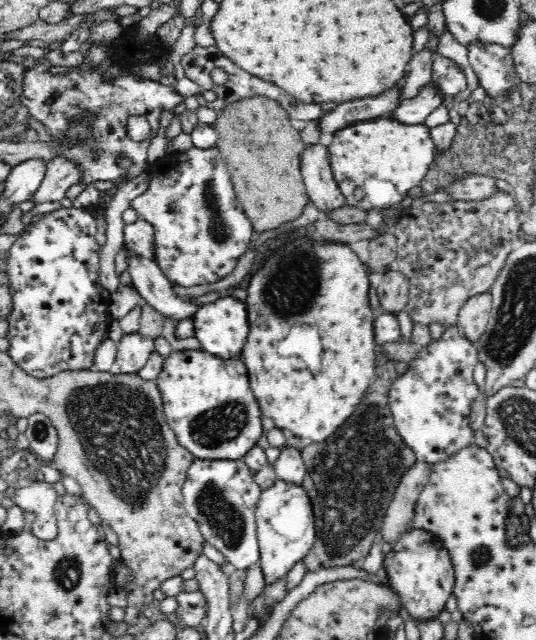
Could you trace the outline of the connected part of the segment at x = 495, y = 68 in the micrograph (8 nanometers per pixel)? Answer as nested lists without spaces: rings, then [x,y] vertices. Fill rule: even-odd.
[[[499,44],[468,46],[467,57],[480,86],[490,98],[506,97],[519,83],[511,50]]]

